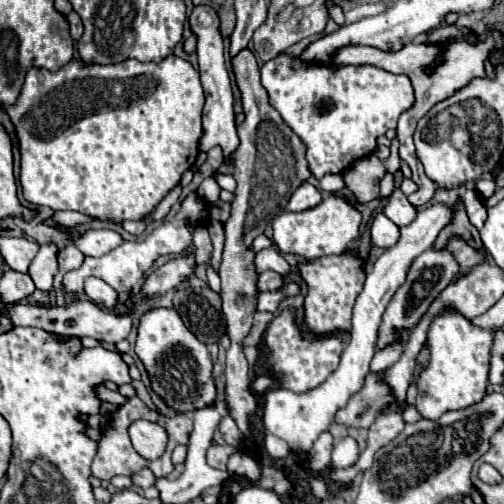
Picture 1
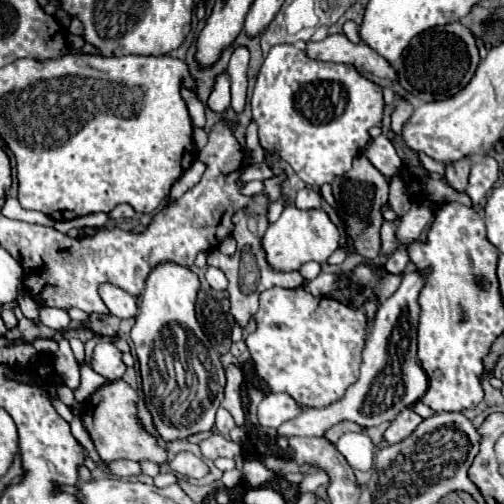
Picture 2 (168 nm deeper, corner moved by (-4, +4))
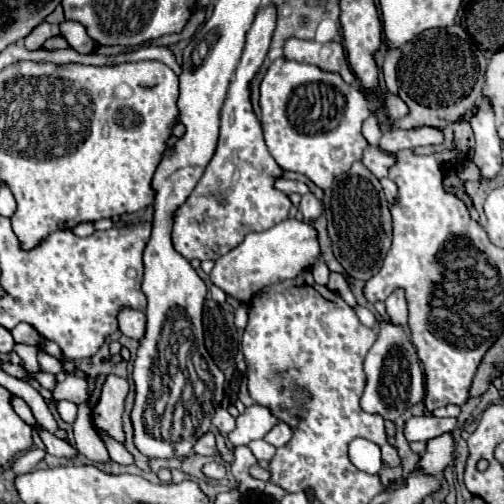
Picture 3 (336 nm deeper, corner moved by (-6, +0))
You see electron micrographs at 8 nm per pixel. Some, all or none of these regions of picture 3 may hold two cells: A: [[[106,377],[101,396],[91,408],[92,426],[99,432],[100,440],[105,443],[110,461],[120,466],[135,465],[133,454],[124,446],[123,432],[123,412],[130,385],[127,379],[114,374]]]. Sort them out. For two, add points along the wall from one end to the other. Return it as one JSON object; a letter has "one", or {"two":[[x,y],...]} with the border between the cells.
{"A":{"two":[[99,432],[111,438],[123,445]]}}

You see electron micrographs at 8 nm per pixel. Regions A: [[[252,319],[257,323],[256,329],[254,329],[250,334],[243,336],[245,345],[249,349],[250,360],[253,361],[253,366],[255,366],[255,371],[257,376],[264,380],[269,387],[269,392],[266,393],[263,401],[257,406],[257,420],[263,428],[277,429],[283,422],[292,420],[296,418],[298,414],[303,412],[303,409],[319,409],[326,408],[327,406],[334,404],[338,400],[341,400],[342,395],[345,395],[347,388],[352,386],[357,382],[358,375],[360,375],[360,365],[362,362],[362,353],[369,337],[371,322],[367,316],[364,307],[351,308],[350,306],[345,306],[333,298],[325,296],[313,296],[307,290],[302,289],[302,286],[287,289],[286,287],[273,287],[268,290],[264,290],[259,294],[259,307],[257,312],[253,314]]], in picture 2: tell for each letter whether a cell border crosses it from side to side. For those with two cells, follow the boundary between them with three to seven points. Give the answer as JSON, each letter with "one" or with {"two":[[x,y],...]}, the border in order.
{"A":{"two":[[269,392],[285,392],[302,409]]}}

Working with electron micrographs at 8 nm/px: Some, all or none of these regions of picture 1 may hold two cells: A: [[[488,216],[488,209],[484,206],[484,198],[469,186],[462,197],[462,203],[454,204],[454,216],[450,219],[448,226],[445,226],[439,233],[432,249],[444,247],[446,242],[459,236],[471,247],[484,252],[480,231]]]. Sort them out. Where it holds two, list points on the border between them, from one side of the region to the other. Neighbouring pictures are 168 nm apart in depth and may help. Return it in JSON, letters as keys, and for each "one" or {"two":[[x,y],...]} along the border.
{"A":{"two":[[461,203],[468,220],[479,231]]}}

